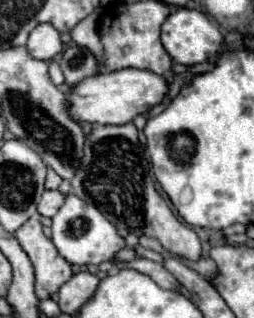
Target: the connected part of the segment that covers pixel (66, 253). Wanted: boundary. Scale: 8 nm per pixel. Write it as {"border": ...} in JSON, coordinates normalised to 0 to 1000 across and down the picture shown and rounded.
{"border":[[[272,610],[256,642],[232,654],[232,667],[209,686],[209,767],[232,786],[232,799],[272,824],[303,836],[343,830],[398,830],[413,818],[437,818],[476,780],[492,780],[492,755],[461,736],[461,717],[374,654],[343,635],[319,635],[319,623]]]}

